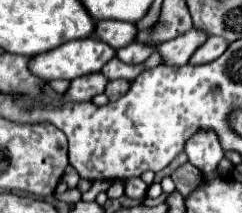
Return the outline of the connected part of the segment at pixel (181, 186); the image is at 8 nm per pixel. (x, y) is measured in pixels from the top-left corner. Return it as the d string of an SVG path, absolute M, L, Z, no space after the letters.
M190 163L180 165L170 177L172 177L172 181L176 183L176 189L178 189L184 197L190 195L190 193L202 183L202 173L200 173L194 165L190 165Z

